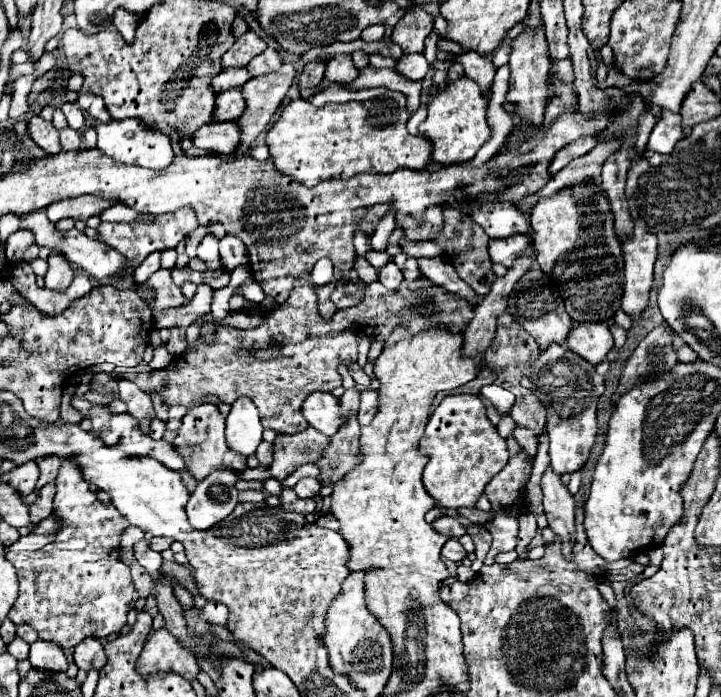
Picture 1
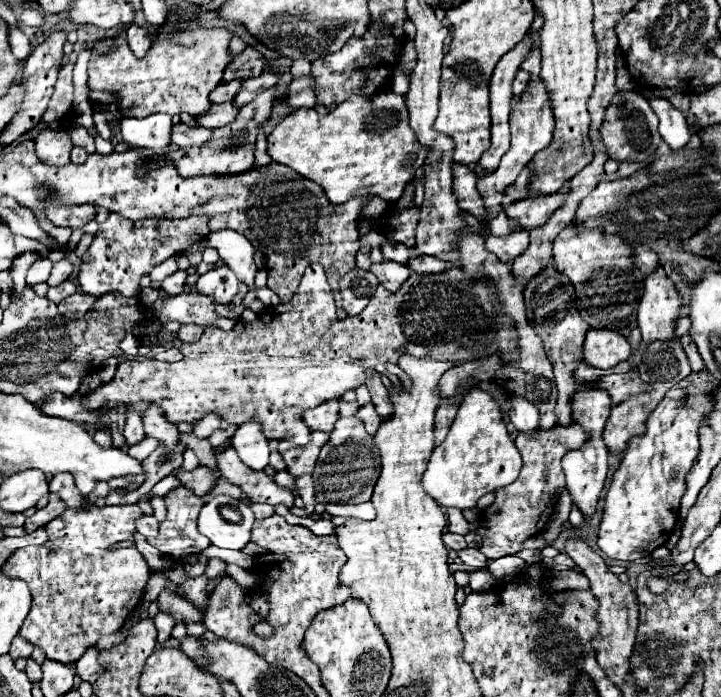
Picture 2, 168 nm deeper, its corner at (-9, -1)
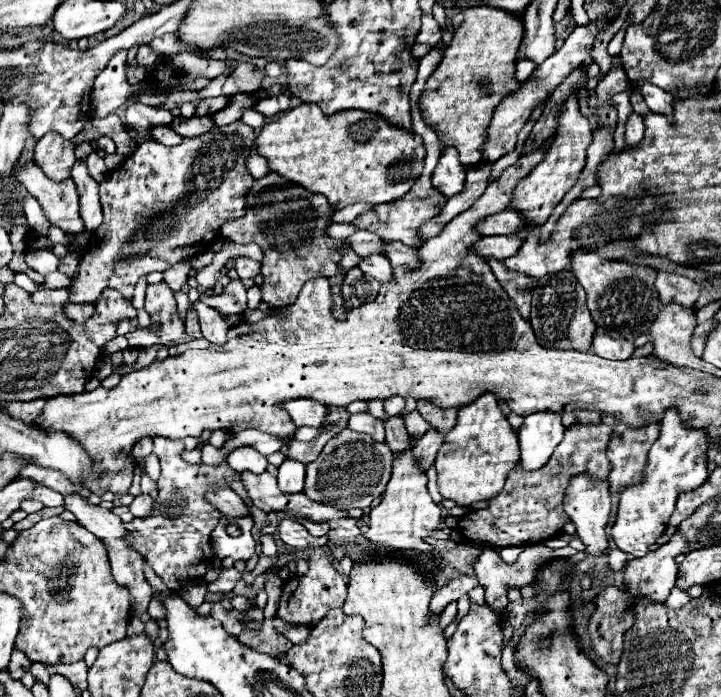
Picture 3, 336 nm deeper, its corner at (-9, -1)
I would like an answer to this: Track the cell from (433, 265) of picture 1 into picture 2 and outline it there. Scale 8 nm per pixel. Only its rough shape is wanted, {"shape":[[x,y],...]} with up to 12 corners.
{"shape":[[411,251],[409,263],[415,273],[443,273],[445,261]]}

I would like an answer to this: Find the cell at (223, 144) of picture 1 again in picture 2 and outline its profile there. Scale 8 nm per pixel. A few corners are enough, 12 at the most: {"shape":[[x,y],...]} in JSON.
{"shape":[[173,125],[171,141],[177,147],[199,147],[213,129]]}

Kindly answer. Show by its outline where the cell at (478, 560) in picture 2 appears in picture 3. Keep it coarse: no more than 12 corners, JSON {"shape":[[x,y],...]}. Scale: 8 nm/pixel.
{"shape":[[529,545],[513,565],[483,549],[475,561],[485,603],[499,615],[507,587],[525,587],[551,559],[576,554],[569,545]]}

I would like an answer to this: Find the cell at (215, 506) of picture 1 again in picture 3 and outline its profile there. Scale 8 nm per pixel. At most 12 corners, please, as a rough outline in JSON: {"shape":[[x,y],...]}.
{"shape":[[225,517],[211,545],[217,559],[249,561],[255,555],[253,519]]}

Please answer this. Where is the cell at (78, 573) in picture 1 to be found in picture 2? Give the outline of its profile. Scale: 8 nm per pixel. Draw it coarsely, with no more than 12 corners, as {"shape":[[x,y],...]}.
{"shape":[[85,499],[17,549],[31,589],[19,631],[75,663],[119,631],[151,569],[139,505]]}

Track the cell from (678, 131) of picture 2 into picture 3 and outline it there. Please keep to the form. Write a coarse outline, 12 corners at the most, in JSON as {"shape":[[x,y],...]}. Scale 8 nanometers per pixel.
{"shape":[[641,85],[639,91],[651,111],[671,117],[671,93]]}

